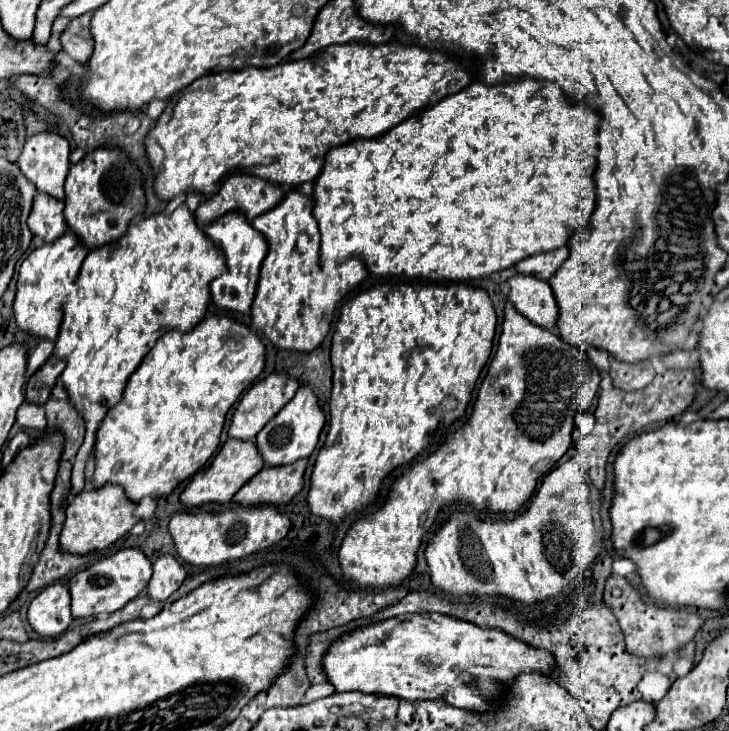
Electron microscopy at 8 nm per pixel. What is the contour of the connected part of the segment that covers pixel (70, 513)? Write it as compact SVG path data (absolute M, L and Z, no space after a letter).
M112 484L98 488L98 490L88 488L76 494L66 508L66 520L64 520L64 528L60 534L60 550L66 554L88 554L94 550L108 548L140 520L134 514L134 508L136 504L126 500L124 490Z

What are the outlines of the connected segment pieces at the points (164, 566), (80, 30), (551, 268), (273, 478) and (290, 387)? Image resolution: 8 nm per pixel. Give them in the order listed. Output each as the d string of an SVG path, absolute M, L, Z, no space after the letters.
M162 556L154 562L154 576L146 588L148 598L156 602L164 602L170 594L174 594L186 578L186 570L174 556Z
M92 12L72 18L70 24L66 26L66 30L60 34L62 50L68 52L80 64L88 62L92 48L94 48L94 40L90 34L90 18L92 18Z
M568 246L552 250L552 252L540 252L540 254L534 254L534 256L520 260L516 264L516 270L520 274L530 274L530 276L536 276L540 280L550 280L568 256L570 256Z
M306 458L288 466L262 468L232 498L240 506L284 506L300 490L304 482Z
M270 374L254 384L240 400L228 436L238 440L254 440L256 434L270 422L296 394L300 384L282 374Z

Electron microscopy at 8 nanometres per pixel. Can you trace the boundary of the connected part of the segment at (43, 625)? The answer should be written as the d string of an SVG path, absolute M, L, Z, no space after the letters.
M52 584L44 588L30 602L28 622L32 630L42 638L60 636L72 622L68 590L62 584Z

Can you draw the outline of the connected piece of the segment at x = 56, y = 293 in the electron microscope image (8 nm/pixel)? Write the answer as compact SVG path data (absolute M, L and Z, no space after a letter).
M184 204L170 216L158 214L128 226L128 232L114 244L89 252L72 244L78 244L78 240L72 232L66 232L56 242L44 244L26 256L20 266L12 310L16 324L28 336L56 343L52 356L66 362L62 382L68 400L74 408L80 408L88 434L94 434L106 412L120 402L130 374L140 366L158 338L168 330L190 332L204 318L210 302L208 286L226 270L226 264L222 252L196 226L194 214Z

